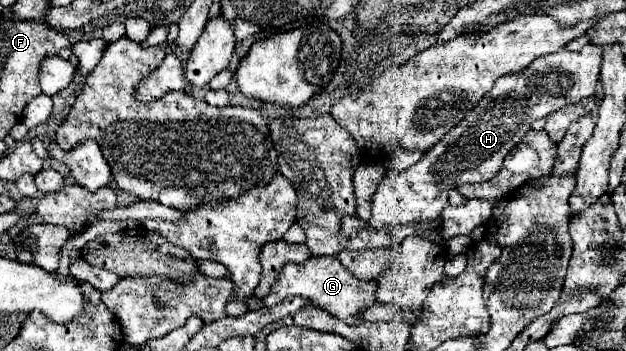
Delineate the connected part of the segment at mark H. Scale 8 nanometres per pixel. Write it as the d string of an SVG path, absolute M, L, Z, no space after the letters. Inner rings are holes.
M587 44L585 48L581 48L579 52L569 52L569 50L557 50L553 54L541 56L537 58L531 66L527 66L523 72L515 72L515 74L507 74L503 78L499 78L495 82L495 88L491 88L491 92L487 92L481 100L479 106L475 106L471 112L467 112L467 116L451 128L451 132L447 132L447 136L443 136L443 140L439 140L439 144L435 144L435 148L427 150L423 154L423 158L411 166L409 170L389 170L385 174L385 178L381 180L375 196L373 196L373 216L369 222L363 222L359 218L343 218L343 232L347 236L353 236L359 228L365 226L373 226L373 228L387 228L393 224L417 224L417 222L431 222L435 220L435 216L439 216L439 212L447 206L447 192L457 188L457 184L463 182L485 182L491 180L501 164L503 158L507 156L507 152L511 152L515 148L515 144L519 144L519 140L529 132L531 122L545 118L553 112L557 112L559 108L563 108L565 104L577 104L583 98L593 96L597 80L599 80L599 60L601 60L601 48L595 48L593 44Z

